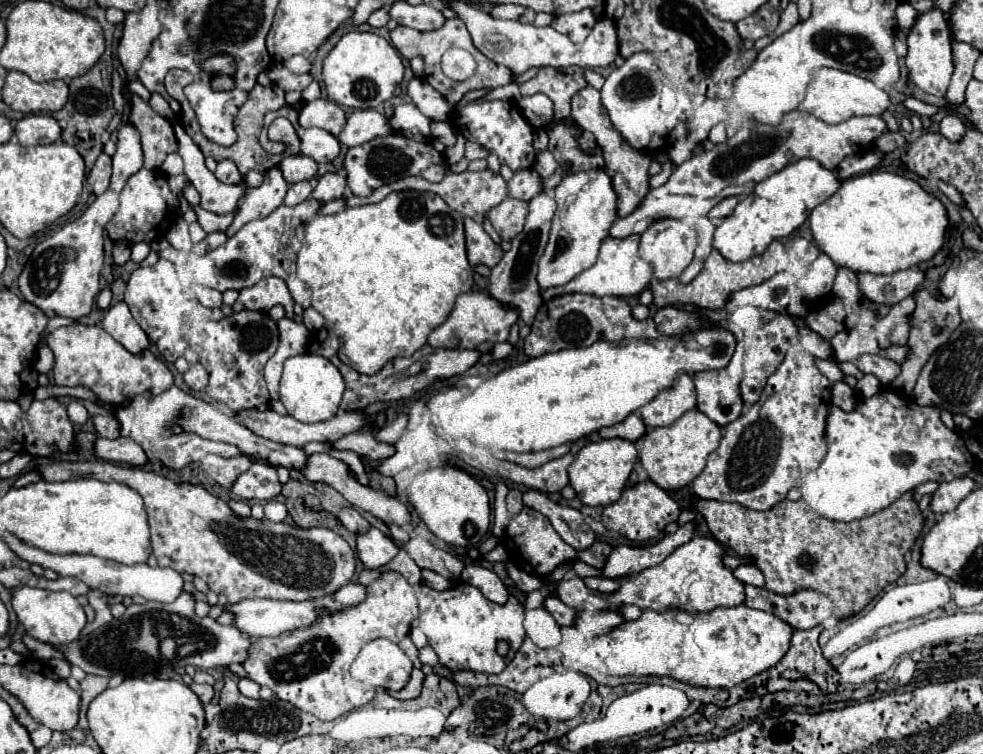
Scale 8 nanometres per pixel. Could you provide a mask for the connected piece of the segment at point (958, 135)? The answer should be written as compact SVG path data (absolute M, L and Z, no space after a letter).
M951 112L951 114L947 114L947 116L941 120L939 130L941 130L941 134L943 134L947 140L957 142L957 140L961 140L963 134L965 134L965 124L963 124L963 120L961 120L955 112Z

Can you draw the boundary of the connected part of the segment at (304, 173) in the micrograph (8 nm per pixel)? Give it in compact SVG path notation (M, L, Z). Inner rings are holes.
M292 155L289 158L283 158L279 164L283 176L287 183L292 184L300 181L308 181L315 176L317 164L309 156Z

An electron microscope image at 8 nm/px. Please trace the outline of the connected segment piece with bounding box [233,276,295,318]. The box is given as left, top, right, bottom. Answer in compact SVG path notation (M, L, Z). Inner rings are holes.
M269 276L259 280L259 284L241 290L237 302L233 304L233 312L243 312L243 310L269 312L277 304L285 308L287 318L293 318L295 302L291 300L291 294L287 292L287 284L283 284L283 280L275 276Z

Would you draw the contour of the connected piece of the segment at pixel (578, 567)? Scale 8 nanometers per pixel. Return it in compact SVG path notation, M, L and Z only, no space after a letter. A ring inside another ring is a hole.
M687 522L681 526L677 532L667 534L661 542L651 544L651 546L617 546L611 556L607 558L607 564L603 570L597 570L585 562L575 562L573 570L579 578L589 578L589 576L605 576L605 578L619 578L619 576L629 576L637 574L645 568L651 568L659 562L663 562L679 544L687 544L695 536L695 522Z

